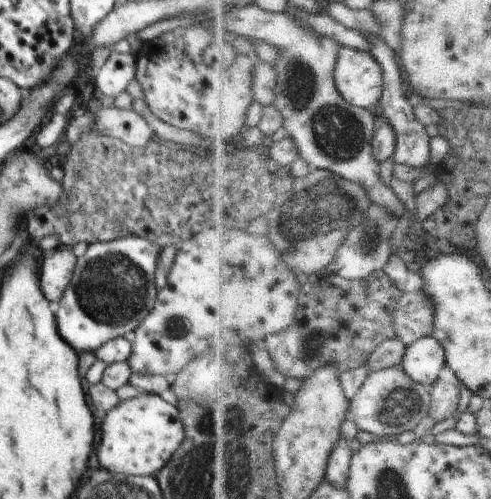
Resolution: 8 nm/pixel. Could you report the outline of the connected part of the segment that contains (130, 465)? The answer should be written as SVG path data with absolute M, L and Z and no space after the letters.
M145 391L133 399L120 400L116 407L108 411L100 435L102 437L96 449L96 457L104 469L114 475L153 478L160 473L160 469L165 468L170 457L186 439L179 408L166 402L161 396Z

